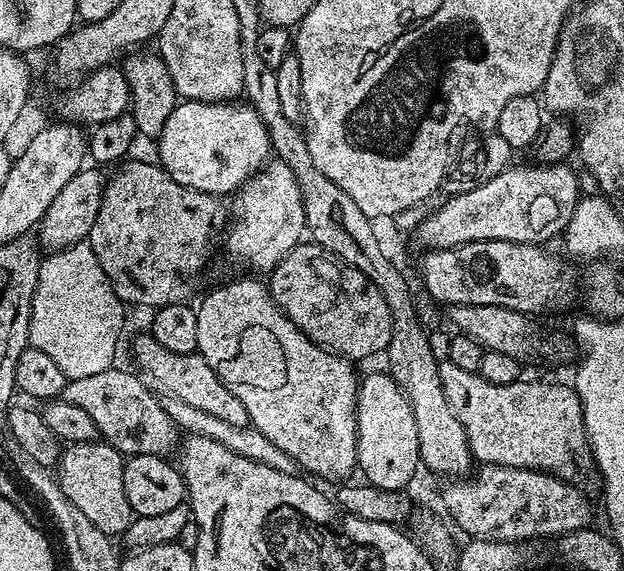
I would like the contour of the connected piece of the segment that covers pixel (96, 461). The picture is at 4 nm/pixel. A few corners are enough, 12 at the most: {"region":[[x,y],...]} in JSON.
{"region":[[96,440],[57,463],[65,496],[110,536],[126,535],[124,455]]}

